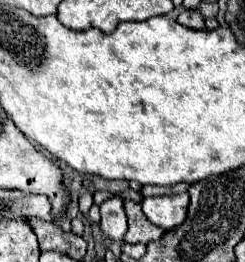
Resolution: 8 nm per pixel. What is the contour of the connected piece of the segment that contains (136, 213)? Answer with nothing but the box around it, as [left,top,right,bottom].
[124,201,164,243]

